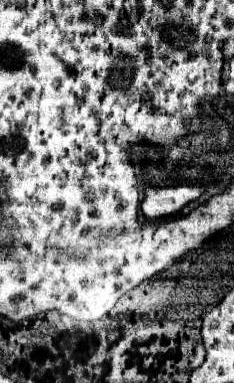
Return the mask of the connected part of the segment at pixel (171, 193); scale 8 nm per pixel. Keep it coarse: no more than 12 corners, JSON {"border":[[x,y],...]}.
{"border":[[198,186],[146,188],[142,212],[162,218],[202,194]]}

